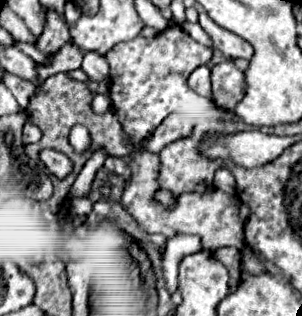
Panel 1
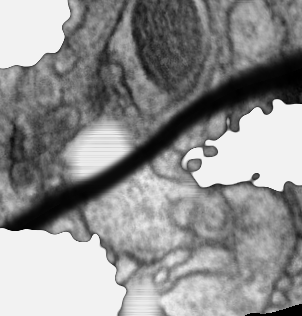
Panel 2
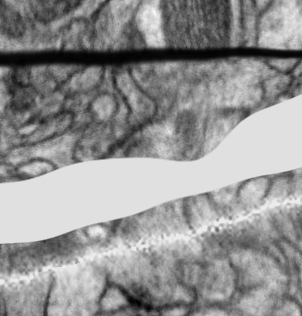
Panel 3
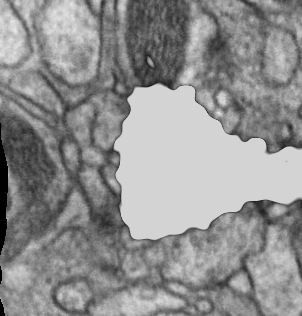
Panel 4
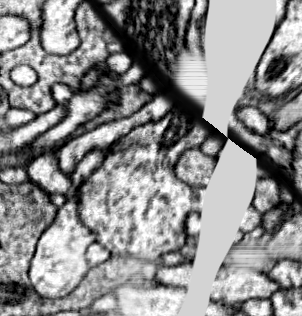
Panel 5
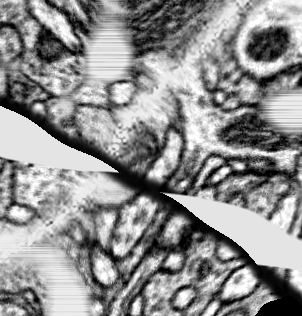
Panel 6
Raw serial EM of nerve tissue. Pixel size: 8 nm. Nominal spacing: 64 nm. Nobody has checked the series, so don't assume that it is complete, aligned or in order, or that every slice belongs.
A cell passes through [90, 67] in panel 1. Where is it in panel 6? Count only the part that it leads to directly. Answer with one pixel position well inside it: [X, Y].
[103, 272]

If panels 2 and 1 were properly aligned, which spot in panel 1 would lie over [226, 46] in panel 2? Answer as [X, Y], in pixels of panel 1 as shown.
[178, 297]

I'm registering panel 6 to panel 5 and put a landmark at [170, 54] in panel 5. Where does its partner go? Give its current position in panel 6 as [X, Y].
[257, 118]

